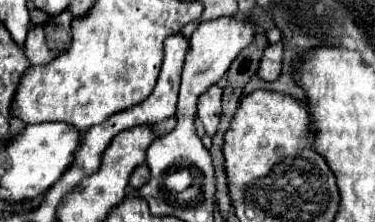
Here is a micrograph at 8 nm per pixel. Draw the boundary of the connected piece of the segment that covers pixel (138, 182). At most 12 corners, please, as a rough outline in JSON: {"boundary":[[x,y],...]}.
{"boundary":[[145,163],[133,171],[129,185],[139,189],[149,181],[149,167]]}

